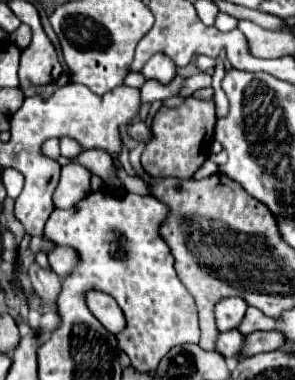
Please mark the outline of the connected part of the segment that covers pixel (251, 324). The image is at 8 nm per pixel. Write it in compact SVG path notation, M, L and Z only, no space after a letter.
M250 306L246 310L246 318L242 320L242 326L238 326L238 330L242 334L250 334L254 330L274 330L274 328L276 328L276 320L274 318L266 318L266 314L262 314L254 306Z

